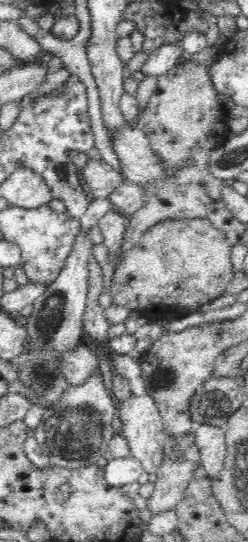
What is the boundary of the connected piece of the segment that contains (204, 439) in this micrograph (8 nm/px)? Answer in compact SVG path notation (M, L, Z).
M195 426L196 443L200 450L201 465L207 475L214 478L224 467L226 459L226 433L219 426Z

